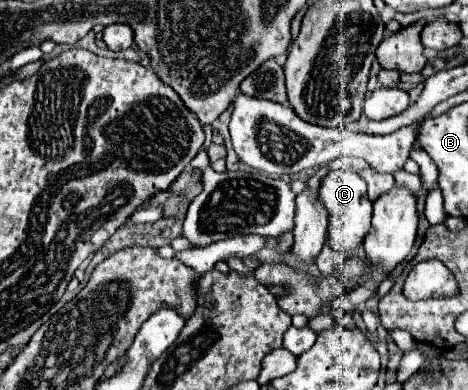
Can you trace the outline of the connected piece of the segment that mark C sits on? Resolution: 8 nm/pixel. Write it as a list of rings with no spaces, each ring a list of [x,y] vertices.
[[[330,170],[318,188],[318,200],[326,206],[330,212],[330,246],[332,250],[340,254],[350,254],[356,246],[362,244],[364,236],[370,230],[370,216],[372,216],[372,204],[366,196],[366,182],[360,174],[356,172],[346,172],[346,170]]]

